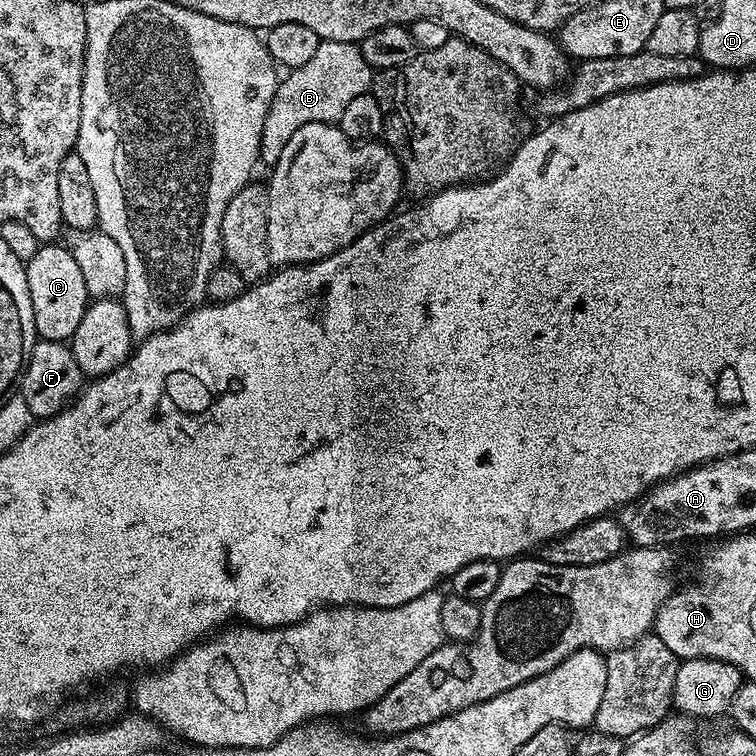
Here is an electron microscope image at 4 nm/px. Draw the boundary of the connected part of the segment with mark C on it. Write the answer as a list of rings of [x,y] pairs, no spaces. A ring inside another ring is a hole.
[[[45,243],[38,254],[34,254],[34,258],[26,261],[26,282],[30,286],[37,337],[42,340],[71,341],[90,303],[82,270],[78,270],[78,262],[74,262],[71,252],[63,243]]]

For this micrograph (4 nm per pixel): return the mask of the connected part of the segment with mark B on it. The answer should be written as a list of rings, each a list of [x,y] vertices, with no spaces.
[[[321,40],[318,50],[314,50],[314,58],[310,58],[306,66],[291,69],[285,75],[288,77],[279,81],[276,96],[266,114],[266,126],[262,126],[260,160],[268,166],[276,164],[282,154],[282,146],[290,142],[294,130],[310,122],[336,124],[346,106],[371,89],[373,75],[372,67],[360,53],[359,43]]]

